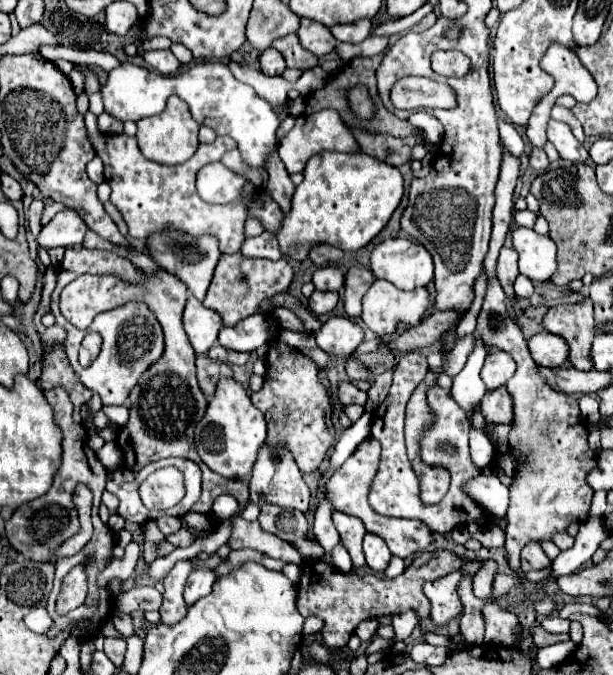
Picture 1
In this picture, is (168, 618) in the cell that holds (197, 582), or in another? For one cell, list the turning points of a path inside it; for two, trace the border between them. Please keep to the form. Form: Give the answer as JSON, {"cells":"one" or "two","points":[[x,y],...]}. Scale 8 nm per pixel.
{"cells":"two","points":[[189,608],[188,604],[185,602],[184,599],[184,589],[188,577],[190,576],[190,573],[192,573],[192,571],[195,570],[197,566]]}

